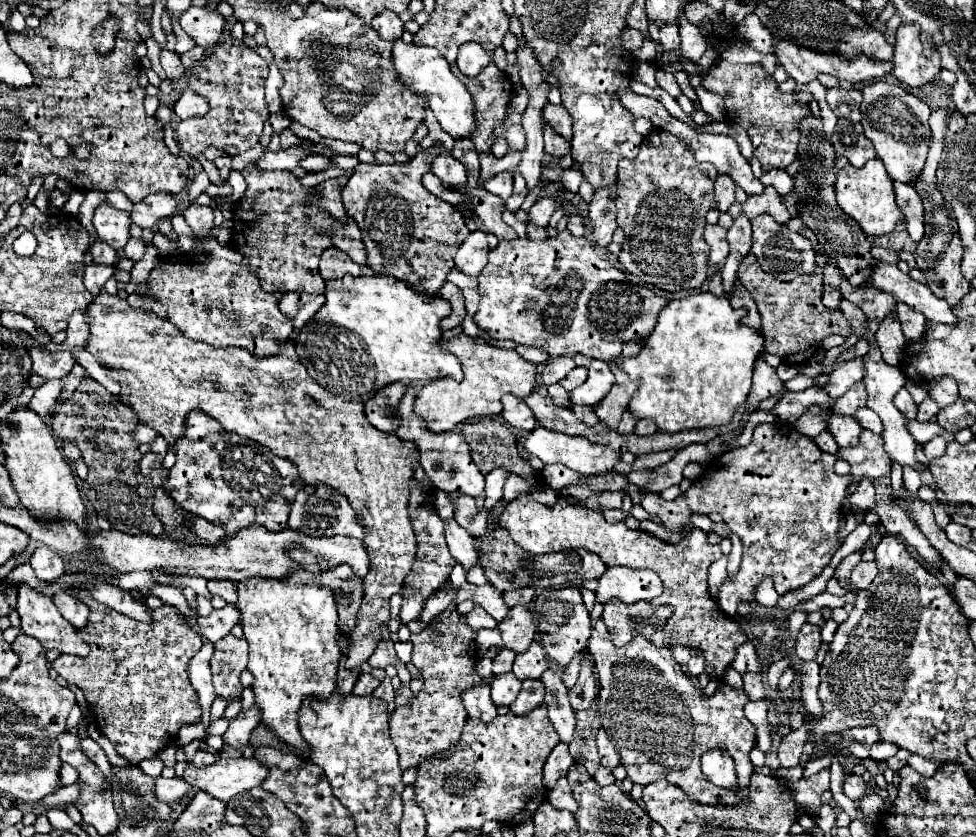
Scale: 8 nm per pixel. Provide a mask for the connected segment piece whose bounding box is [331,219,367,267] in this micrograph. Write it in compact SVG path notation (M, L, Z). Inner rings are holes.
M351 219L347 225L331 223L331 227L333 227L333 245L339 247L341 251L345 251L355 263L365 267L367 265L367 249L361 239L361 229L355 225L355 221Z

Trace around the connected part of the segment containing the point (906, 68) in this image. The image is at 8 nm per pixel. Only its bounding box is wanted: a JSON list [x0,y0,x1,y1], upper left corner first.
[893,25,941,87]

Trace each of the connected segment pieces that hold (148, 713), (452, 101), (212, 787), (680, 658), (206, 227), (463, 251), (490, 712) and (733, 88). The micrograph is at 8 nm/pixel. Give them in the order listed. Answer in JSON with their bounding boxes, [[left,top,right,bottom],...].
[[53,593,203,765],[393,41,477,139],[183,759,267,803],[671,645,692,666],[183,205,213,237],[455,231,487,277],[461,685,497,721],[703,57,811,171]]

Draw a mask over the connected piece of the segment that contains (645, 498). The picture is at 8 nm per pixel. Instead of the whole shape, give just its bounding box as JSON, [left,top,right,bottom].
[641,423,853,617]

